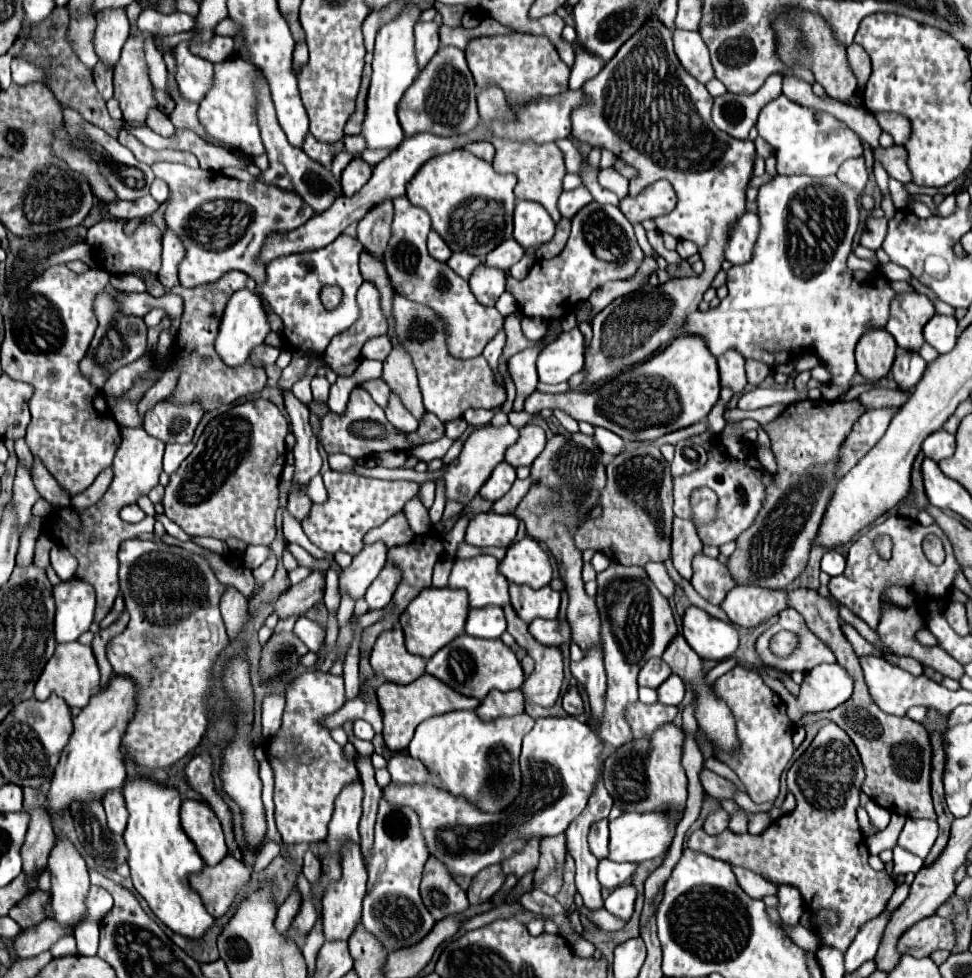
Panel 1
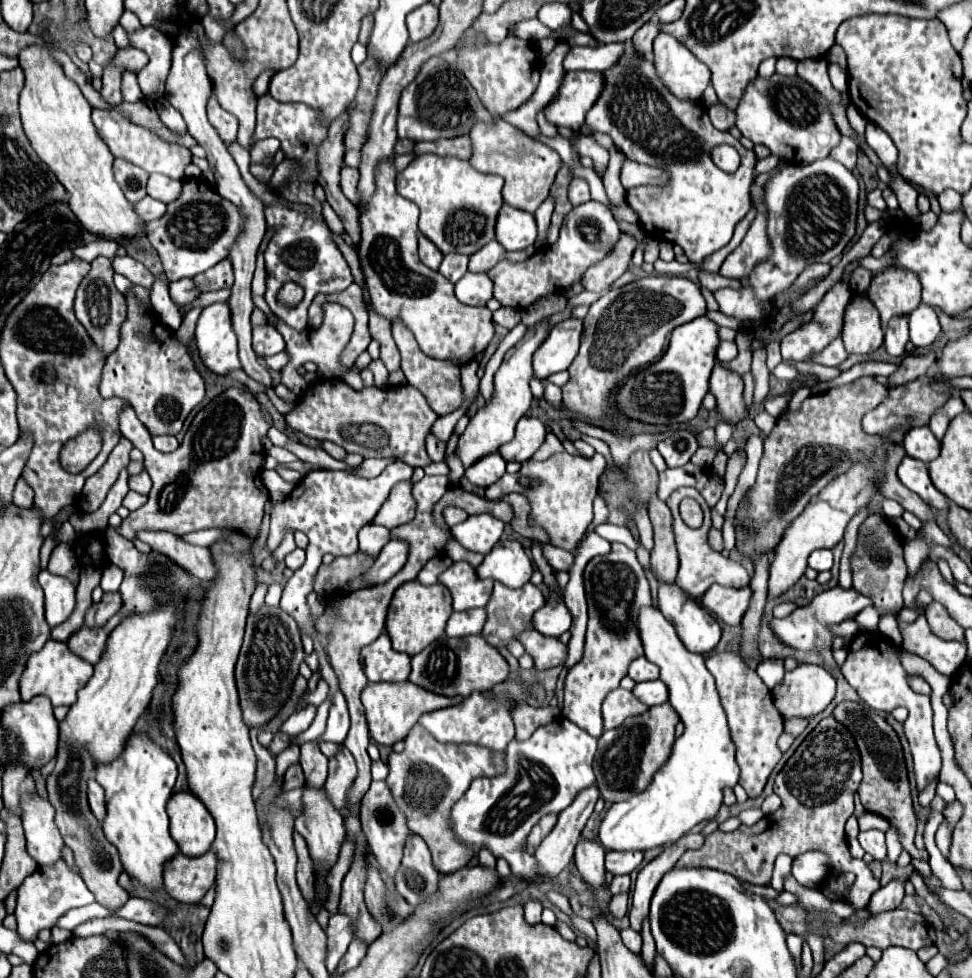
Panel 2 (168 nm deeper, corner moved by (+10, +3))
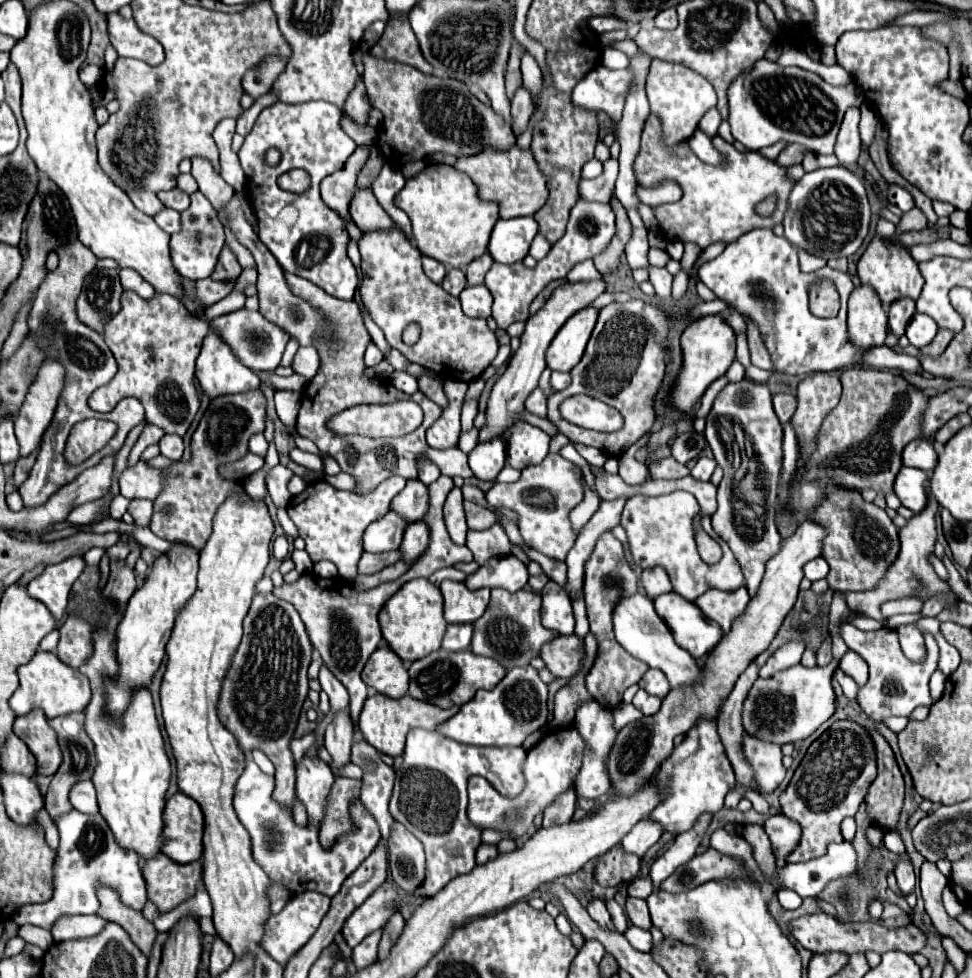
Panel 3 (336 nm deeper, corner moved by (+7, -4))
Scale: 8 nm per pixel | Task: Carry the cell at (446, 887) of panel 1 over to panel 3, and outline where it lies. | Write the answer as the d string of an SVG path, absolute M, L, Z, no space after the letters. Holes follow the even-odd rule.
M400 822L392 824L388 836L388 858L390 858L390 874L394 882L412 892L424 880L424 850L422 844L408 832Z

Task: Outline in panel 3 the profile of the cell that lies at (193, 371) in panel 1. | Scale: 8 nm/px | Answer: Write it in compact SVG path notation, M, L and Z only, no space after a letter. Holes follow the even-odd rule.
M224 246L218 256L218 264L212 272L212 278L214 280L230 280L230 278L238 278L240 272L242 272L242 268L240 268L234 252L228 246Z

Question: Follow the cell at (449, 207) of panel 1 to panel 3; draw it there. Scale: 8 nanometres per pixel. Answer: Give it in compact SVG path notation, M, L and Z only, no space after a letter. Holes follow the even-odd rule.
M430 164L406 180L406 186L394 198L394 206L404 210L412 220L418 250L446 268L466 268L472 260L480 258L498 222L498 204L478 200L474 182L448 164Z

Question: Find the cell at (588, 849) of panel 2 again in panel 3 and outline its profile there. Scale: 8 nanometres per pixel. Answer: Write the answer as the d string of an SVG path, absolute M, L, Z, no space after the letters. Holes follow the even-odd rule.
M606 898L606 906L608 906L608 912L610 912L610 916L612 916L612 922L614 922L614 928L618 928L618 932L626 932L628 930L628 918L626 918L626 914L624 914L624 910L618 906L618 902L612 898L612 900L608 900Z

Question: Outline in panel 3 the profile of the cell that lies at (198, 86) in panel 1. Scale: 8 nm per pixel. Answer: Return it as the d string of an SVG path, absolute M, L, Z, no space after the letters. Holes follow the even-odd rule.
M112 12L108 18L108 36L120 56L130 56L156 66L164 60L164 48L158 40L148 34L142 34L134 20L122 18L118 12Z

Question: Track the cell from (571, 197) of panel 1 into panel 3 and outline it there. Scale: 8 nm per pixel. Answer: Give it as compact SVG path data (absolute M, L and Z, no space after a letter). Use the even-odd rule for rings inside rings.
M610 158L604 162L604 172L592 180L580 180L580 196L586 200L608 202L614 192L614 182L618 176L618 160Z

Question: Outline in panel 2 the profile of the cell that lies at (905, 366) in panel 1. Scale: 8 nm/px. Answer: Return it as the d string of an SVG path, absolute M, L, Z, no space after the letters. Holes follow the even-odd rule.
M897 317L885 331L885 351L891 361L901 361L905 357L907 341L909 341L907 317Z

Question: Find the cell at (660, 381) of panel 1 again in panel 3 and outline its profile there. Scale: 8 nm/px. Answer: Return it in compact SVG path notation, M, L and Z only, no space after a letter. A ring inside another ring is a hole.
M712 314L712 316L702 316L698 320L692 320L686 326L686 330L682 332L680 342L682 342L682 352L684 352L684 366L682 366L682 372L680 372L674 388L672 388L670 404L680 410L690 410L698 402L698 398L704 394L704 390L716 378L726 374L726 370L734 362L736 334L720 314Z

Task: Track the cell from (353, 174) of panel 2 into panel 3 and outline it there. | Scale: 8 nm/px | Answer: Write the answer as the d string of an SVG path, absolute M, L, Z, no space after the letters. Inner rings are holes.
M356 190L350 202L350 218L362 232L390 230L392 226L396 226L392 218L384 212L384 208L378 204L372 190Z

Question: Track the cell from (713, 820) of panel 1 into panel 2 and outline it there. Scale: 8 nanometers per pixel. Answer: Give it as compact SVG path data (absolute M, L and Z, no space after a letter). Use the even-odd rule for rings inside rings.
M687 833L639 871L639 877L637 877L637 883L633 889L633 905L629 911L631 929L641 931L643 921L649 915L651 897L653 897L659 881L663 879L663 875L675 867L675 863L687 849L699 849L703 845L703 841L705 841L703 833Z

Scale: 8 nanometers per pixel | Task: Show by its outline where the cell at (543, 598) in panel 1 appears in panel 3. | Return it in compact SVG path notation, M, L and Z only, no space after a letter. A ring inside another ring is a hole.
M492 590L492 598L486 612L472 626L474 626L474 634L472 634L470 650L474 654L498 660L506 670L530 664L534 656L540 656L540 648L558 636L554 630L546 630L542 626L540 594L530 590L518 590L514 594L506 590ZM508 618L516 630L508 630Z

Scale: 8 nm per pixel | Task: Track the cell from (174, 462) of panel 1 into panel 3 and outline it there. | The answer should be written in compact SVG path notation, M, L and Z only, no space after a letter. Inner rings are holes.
M166 434L162 440L160 440L160 452L172 460L180 460L182 458L182 452L184 452L184 442L180 436L176 434Z

